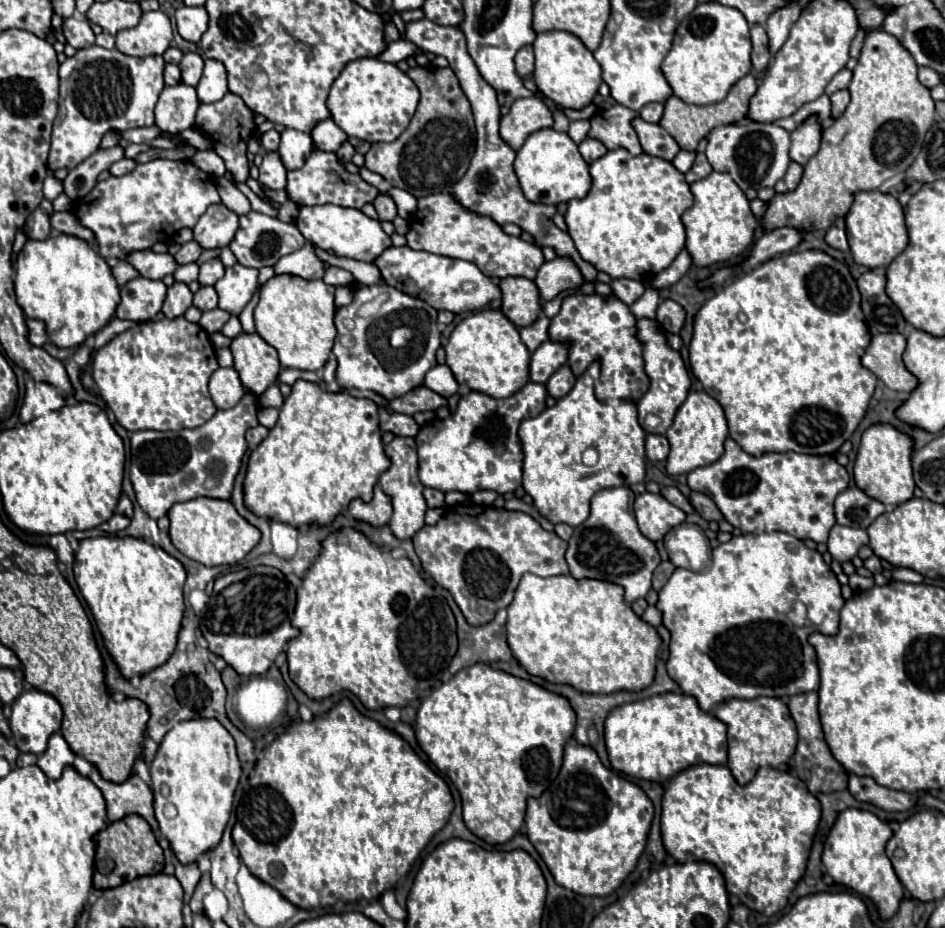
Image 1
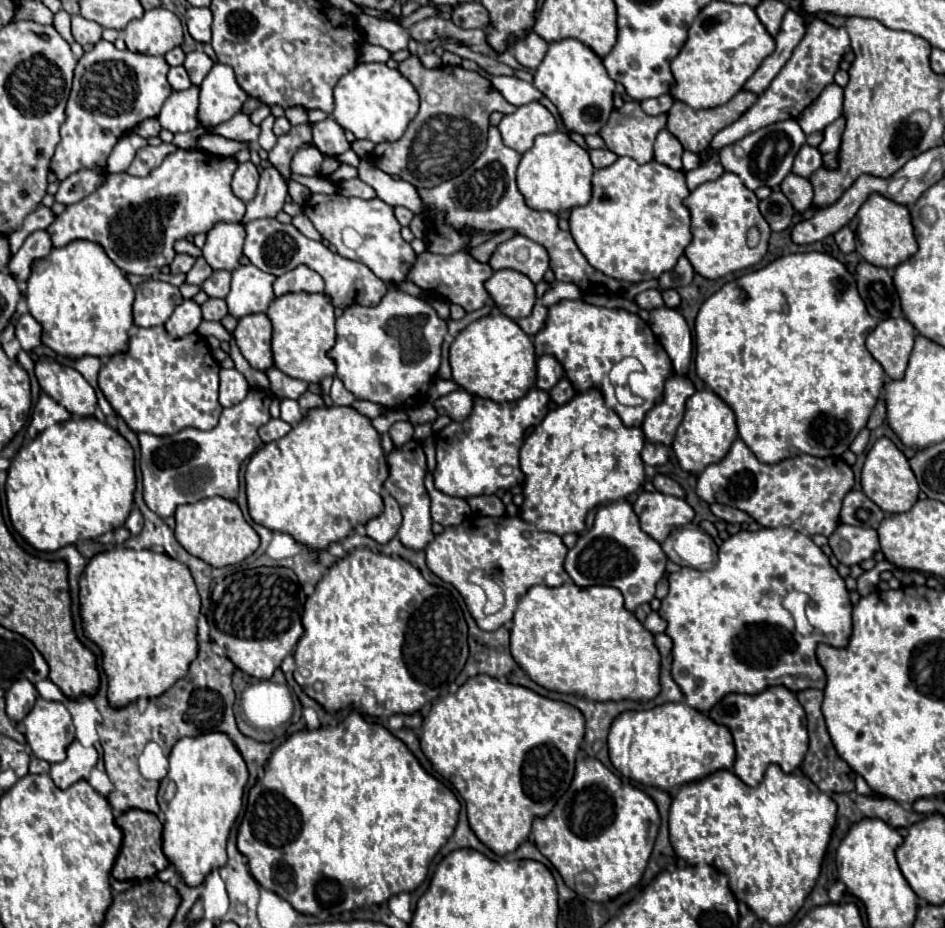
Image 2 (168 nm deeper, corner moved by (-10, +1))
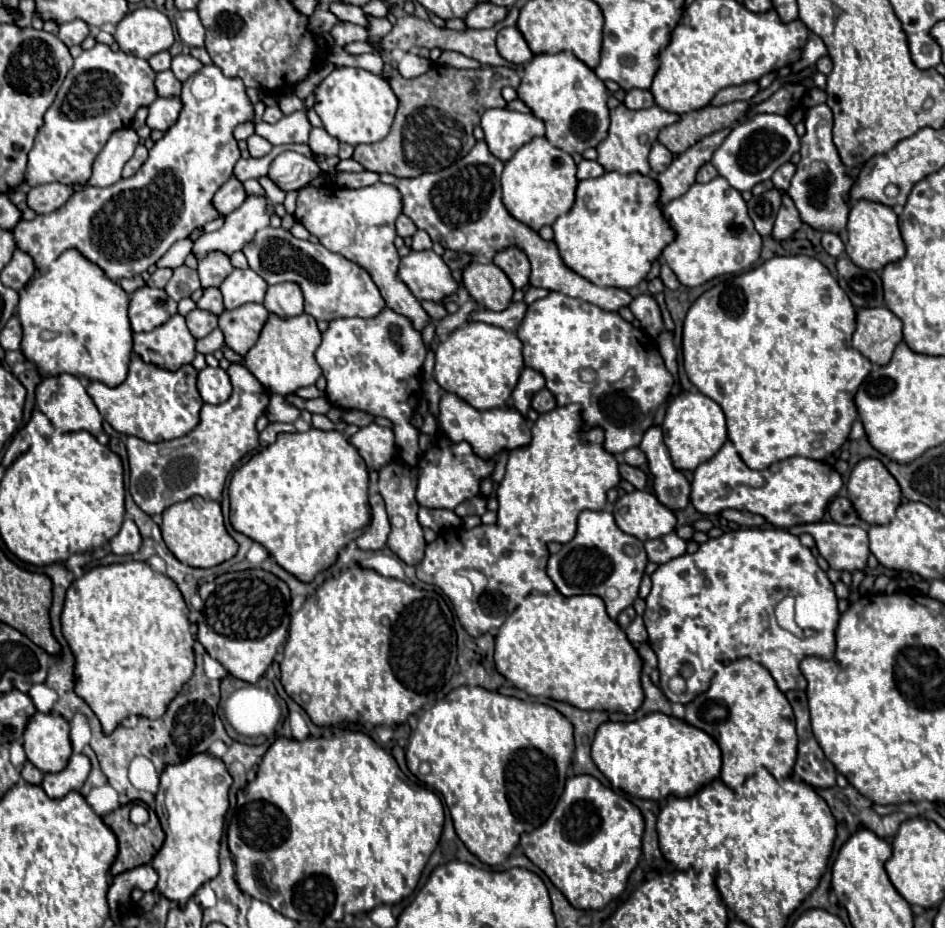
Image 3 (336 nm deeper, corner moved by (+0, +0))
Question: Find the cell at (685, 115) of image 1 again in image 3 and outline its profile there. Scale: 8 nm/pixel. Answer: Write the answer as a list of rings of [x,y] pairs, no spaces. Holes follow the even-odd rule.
[[[731,102],[723,106],[705,106],[701,110],[687,112],[677,124],[665,126],[659,132],[659,142],[667,146],[673,154],[681,154],[703,136],[731,126],[737,120],[743,120],[747,108],[749,102]]]

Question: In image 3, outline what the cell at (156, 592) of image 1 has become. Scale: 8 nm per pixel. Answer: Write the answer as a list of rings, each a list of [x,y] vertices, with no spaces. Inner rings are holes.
[[[123,562],[95,566],[77,578],[65,596],[65,608],[61,614],[63,636],[69,642],[77,666],[75,666],[75,692],[91,706],[99,718],[103,732],[111,734],[121,720],[131,714],[145,718],[159,718],[167,710],[167,704],[175,698],[181,686],[193,674],[193,636],[189,632],[189,608],[173,580],[155,572],[147,562]]]

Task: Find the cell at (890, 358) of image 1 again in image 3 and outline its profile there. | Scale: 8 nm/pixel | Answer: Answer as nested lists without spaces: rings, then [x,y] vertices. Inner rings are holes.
[[[887,308],[857,310],[853,346],[873,364],[885,366],[893,356],[893,348],[903,340],[901,328],[901,320]]]

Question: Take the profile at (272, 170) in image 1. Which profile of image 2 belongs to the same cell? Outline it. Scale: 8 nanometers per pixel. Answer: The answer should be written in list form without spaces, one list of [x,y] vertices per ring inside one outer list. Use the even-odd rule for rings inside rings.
[[[263,169],[259,191],[251,203],[247,203],[247,213],[243,215],[241,225],[247,225],[255,219],[263,217],[277,217],[277,213],[283,209],[287,197],[287,183],[279,175],[277,169]]]

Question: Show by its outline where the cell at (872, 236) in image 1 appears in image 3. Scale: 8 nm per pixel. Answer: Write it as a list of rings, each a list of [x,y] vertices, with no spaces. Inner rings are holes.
[[[871,200],[855,202],[847,222],[847,254],[859,268],[865,270],[881,270],[883,266],[901,260],[905,256],[905,244],[899,232],[895,210]]]

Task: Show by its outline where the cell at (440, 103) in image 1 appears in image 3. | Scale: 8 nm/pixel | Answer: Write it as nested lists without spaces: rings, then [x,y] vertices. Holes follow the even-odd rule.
[[[385,64],[381,76],[389,80],[393,92],[399,98],[399,110],[395,114],[395,122],[391,126],[391,132],[381,142],[355,146],[353,158],[357,162],[361,162],[365,166],[365,170],[371,170],[377,174],[393,174],[397,178],[417,178],[425,172],[439,172],[441,168],[447,168],[455,160],[459,160],[461,154],[467,154],[475,144],[473,128],[479,124],[483,112],[489,108],[507,108],[507,102],[501,98],[501,88],[519,86],[519,76],[515,74],[515,70],[501,68],[501,66],[477,68],[477,70],[457,70],[457,72],[449,72],[447,68],[433,66],[425,74],[407,80],[391,64]]]

